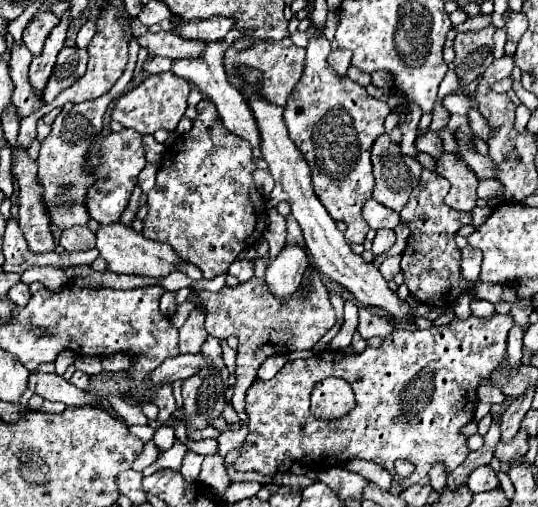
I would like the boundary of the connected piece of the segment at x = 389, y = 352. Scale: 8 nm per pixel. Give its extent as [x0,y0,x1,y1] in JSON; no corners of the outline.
[234,314,512,490]

